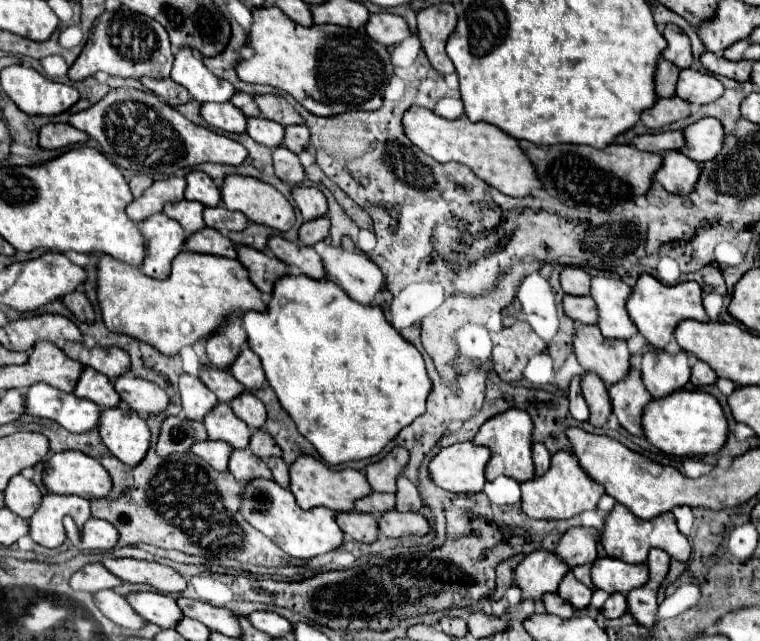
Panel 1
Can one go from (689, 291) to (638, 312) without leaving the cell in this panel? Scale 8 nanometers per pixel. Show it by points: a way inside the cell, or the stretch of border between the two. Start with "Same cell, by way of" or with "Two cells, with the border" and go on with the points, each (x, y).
Same cell, by way of (663, 296)

